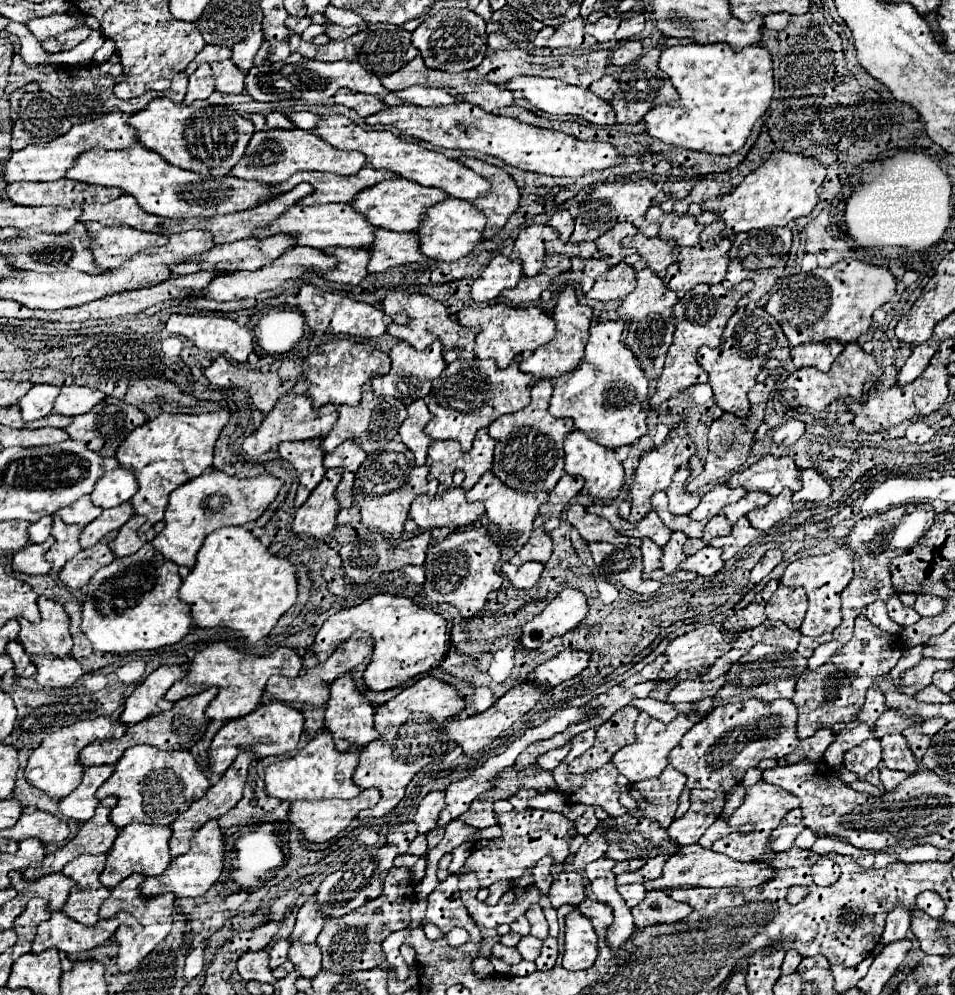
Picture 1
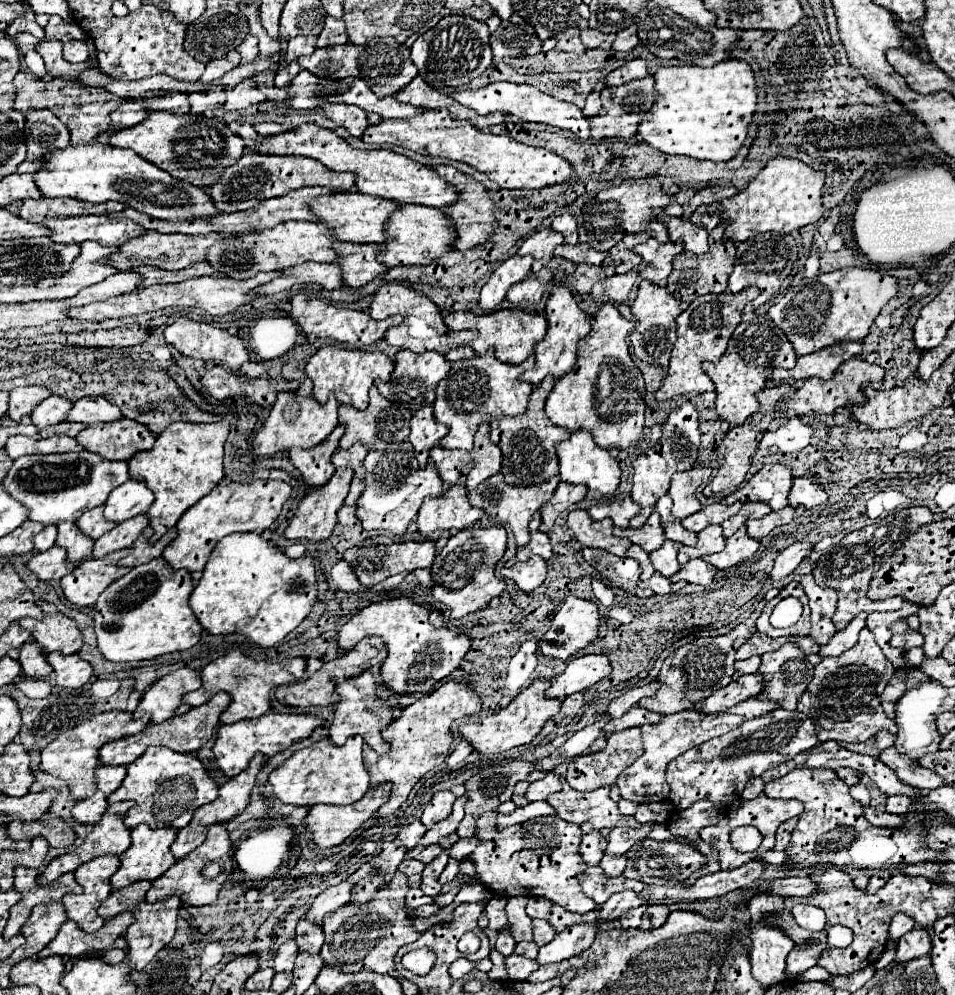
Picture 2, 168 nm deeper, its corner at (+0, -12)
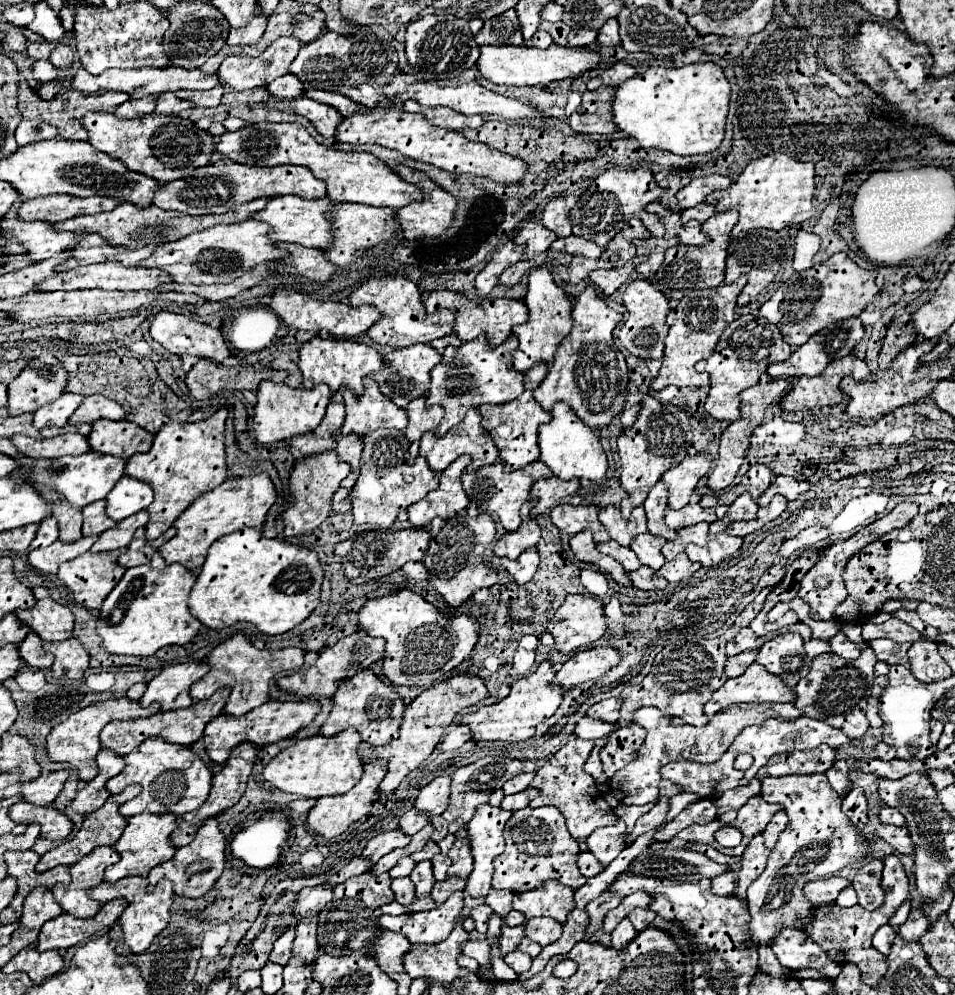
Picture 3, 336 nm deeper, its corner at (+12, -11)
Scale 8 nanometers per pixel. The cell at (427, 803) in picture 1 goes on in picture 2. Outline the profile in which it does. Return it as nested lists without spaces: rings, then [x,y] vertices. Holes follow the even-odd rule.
[[[445,790],[445,792],[437,792],[431,802],[425,806],[425,812],[421,816],[421,822],[431,828],[435,822],[447,818],[451,814],[451,808],[453,808],[453,802],[455,802],[455,794]]]

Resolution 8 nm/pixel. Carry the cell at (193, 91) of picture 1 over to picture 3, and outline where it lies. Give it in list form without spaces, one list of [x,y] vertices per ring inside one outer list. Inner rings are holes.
[[[215,87],[211,91],[177,91],[175,95],[191,101],[195,107],[217,107],[221,93],[223,93],[223,89]]]

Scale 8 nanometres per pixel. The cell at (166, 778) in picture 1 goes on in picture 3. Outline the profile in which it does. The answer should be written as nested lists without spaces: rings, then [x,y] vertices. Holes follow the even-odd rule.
[[[151,737],[143,741],[135,751],[125,757],[125,769],[107,783],[109,793],[121,793],[129,785],[139,785],[141,793],[119,807],[119,813],[133,817],[139,813],[155,815],[185,815],[199,809],[211,789],[211,773],[205,763],[185,745],[169,745],[161,737]]]

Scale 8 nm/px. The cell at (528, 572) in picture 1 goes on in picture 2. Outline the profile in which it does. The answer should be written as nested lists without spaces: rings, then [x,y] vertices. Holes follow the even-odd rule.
[[[533,556],[529,562],[517,562],[511,568],[501,568],[505,578],[511,578],[523,592],[533,592],[547,576],[547,562],[541,556]]]

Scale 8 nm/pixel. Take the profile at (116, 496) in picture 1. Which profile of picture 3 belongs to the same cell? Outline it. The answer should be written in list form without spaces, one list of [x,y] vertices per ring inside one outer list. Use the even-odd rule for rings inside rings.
[[[123,475],[117,481],[117,485],[109,491],[105,501],[107,501],[105,513],[113,521],[123,521],[125,517],[149,507],[149,503],[153,501],[153,489],[143,481],[135,481]]]

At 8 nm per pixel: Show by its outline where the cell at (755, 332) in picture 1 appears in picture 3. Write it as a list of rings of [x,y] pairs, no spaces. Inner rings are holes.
[[[741,315],[729,323],[727,331],[721,335],[715,353],[695,365],[697,371],[705,371],[711,377],[711,391],[705,401],[705,411],[717,421],[739,419],[739,393],[747,387],[757,385],[761,373],[767,371],[769,363],[785,361],[791,355],[791,347],[783,341],[777,325],[769,323],[759,315]]]

